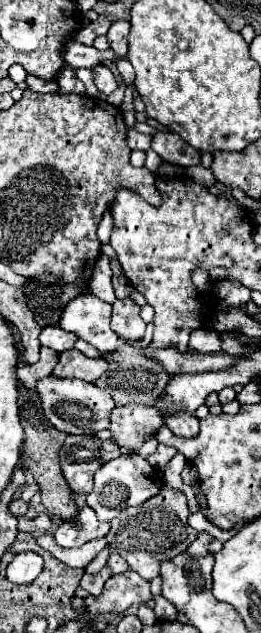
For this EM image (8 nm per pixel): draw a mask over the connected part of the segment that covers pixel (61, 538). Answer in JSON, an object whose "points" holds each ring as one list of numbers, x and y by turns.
{"points":[[86,505,78,509,76,521,62,521,54,533,54,539,60,547,82,547,92,539,100,539,108,535,110,525,98,521,96,513]]}

